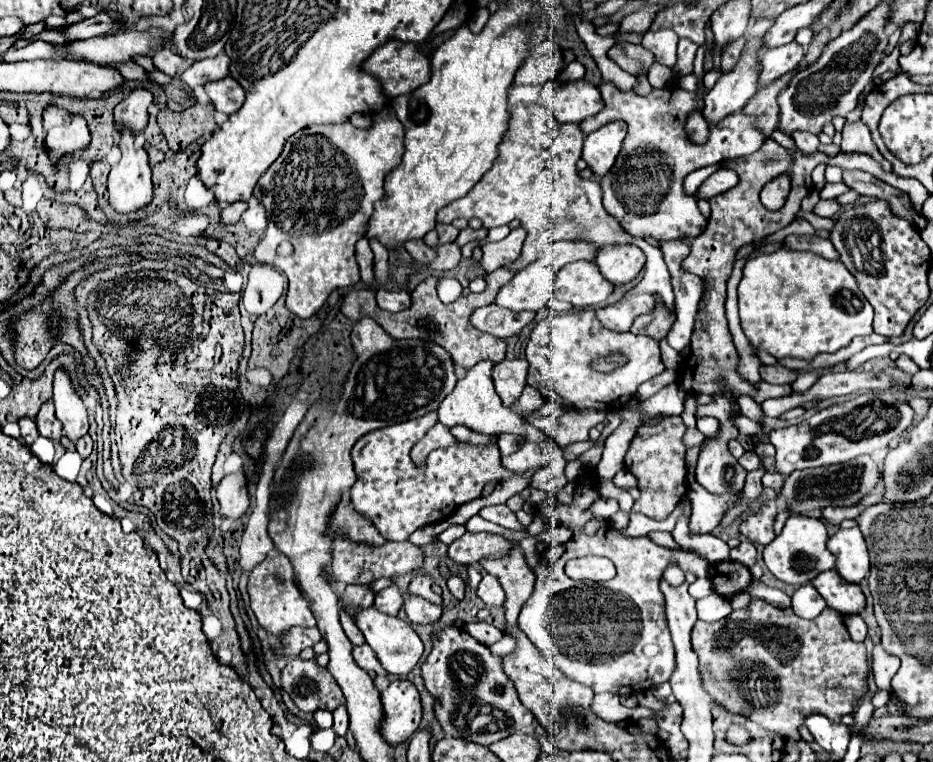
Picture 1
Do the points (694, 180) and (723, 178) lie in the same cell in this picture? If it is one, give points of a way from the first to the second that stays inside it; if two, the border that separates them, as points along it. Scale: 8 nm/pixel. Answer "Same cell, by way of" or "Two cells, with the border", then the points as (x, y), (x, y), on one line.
Two cells, with the border (695, 195), (698, 193), (702, 183), (714, 172), (718, 171), (719, 168), (723, 167)

